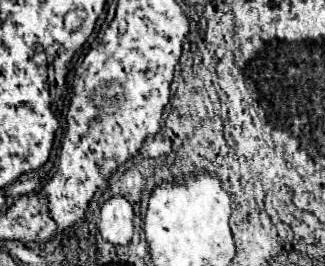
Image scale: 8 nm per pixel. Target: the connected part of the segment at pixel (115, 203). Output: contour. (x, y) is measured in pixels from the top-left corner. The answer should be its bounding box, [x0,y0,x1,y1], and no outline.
[100,197,134,245]

